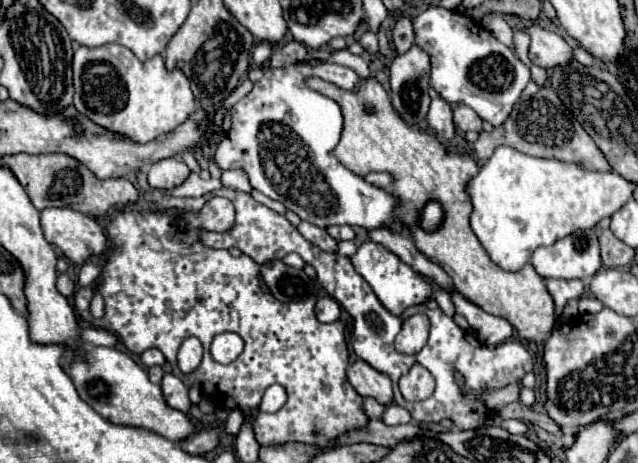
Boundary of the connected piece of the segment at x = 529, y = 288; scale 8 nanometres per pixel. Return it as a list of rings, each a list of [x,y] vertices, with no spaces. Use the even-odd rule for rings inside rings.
[[[308,78],[308,86],[332,100],[336,100],[344,114],[344,130],[340,144],[336,146],[336,158],[348,166],[358,176],[366,176],[368,172],[390,172],[394,174],[394,194],[400,198],[400,208],[396,208],[396,222],[412,226],[418,220],[418,210],[430,198],[442,202],[446,210],[446,220],[436,232],[422,232],[420,228],[412,228],[416,248],[434,264],[444,268],[454,288],[464,294],[470,302],[480,306],[484,312],[506,318],[520,338],[530,342],[544,342],[556,324],[554,302],[546,290],[544,280],[536,274],[532,264],[524,264],[518,272],[506,272],[496,266],[476,234],[470,228],[472,202],[468,198],[468,182],[480,172],[480,166],[470,156],[456,156],[444,150],[444,144],[416,128],[410,128],[402,122],[400,116],[394,114],[388,92],[380,86],[376,78],[364,80],[360,92],[346,92],[334,84],[328,84],[320,78]],[[366,106],[374,108],[374,114],[366,114]]]

